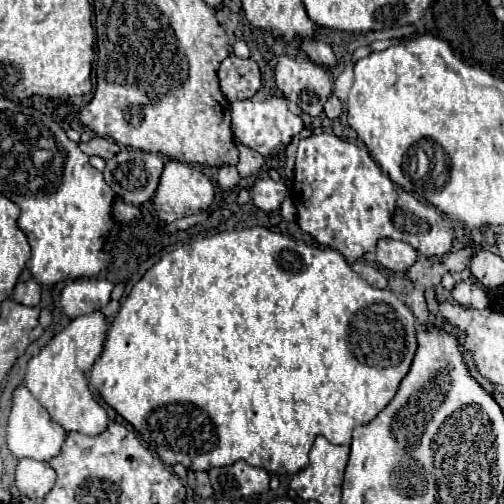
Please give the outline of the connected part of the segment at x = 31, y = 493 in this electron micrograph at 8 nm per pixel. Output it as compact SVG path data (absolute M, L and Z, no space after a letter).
M20 459L16 465L14 485L18 487L18 491L22 495L26 495L34 501L44 499L44 495L50 493L50 489L54 487L54 481L56 481L54 469L42 461Z

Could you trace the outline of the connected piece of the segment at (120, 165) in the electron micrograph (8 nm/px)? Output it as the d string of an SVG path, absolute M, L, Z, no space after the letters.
M122 149L106 161L104 179L122 201L142 205L154 197L162 169L164 161L160 155L140 149Z

